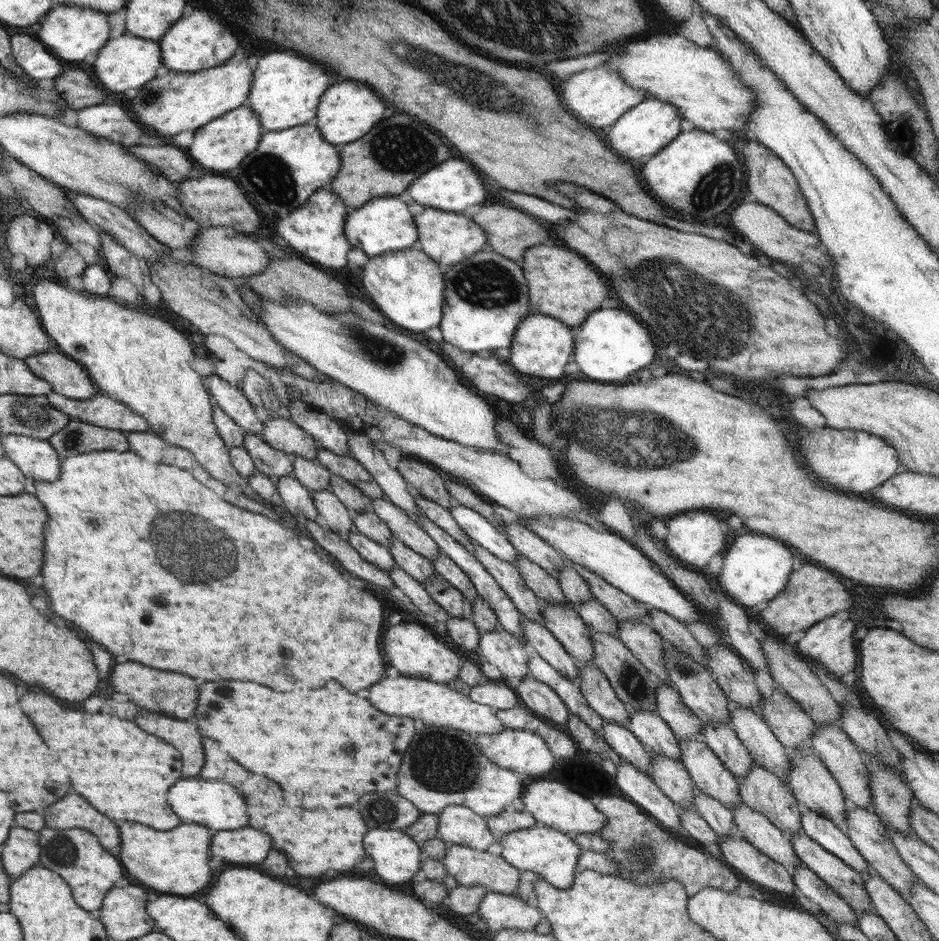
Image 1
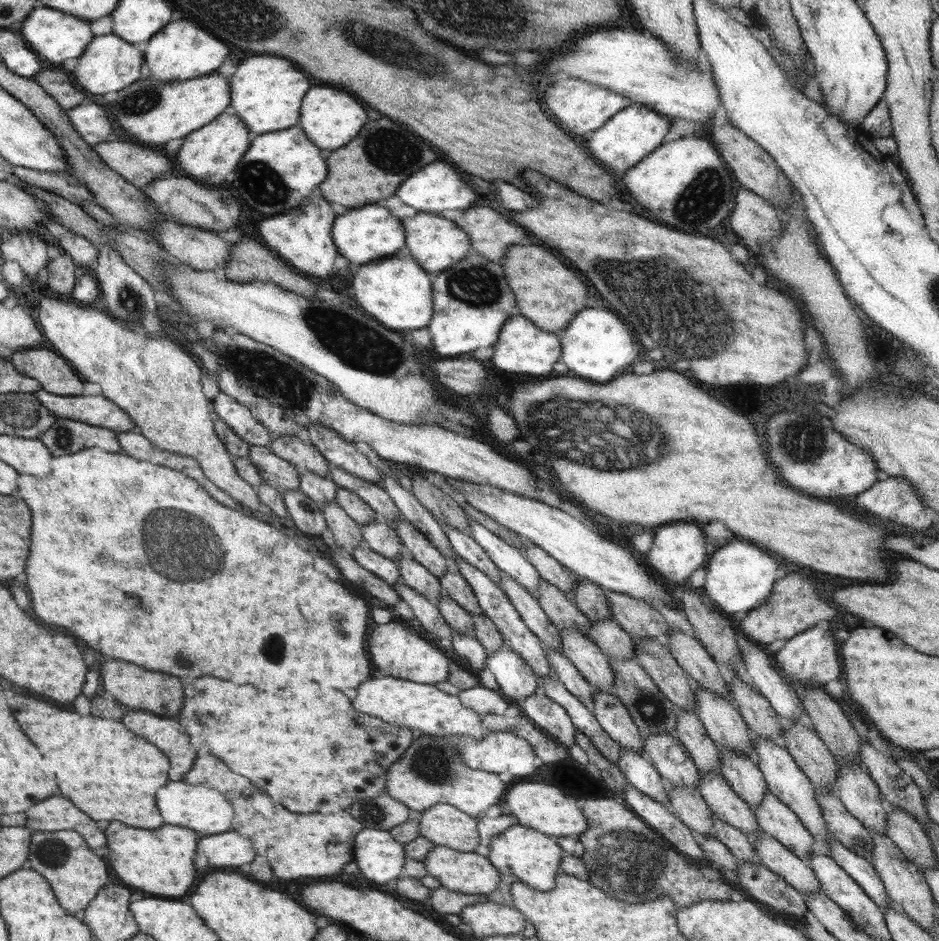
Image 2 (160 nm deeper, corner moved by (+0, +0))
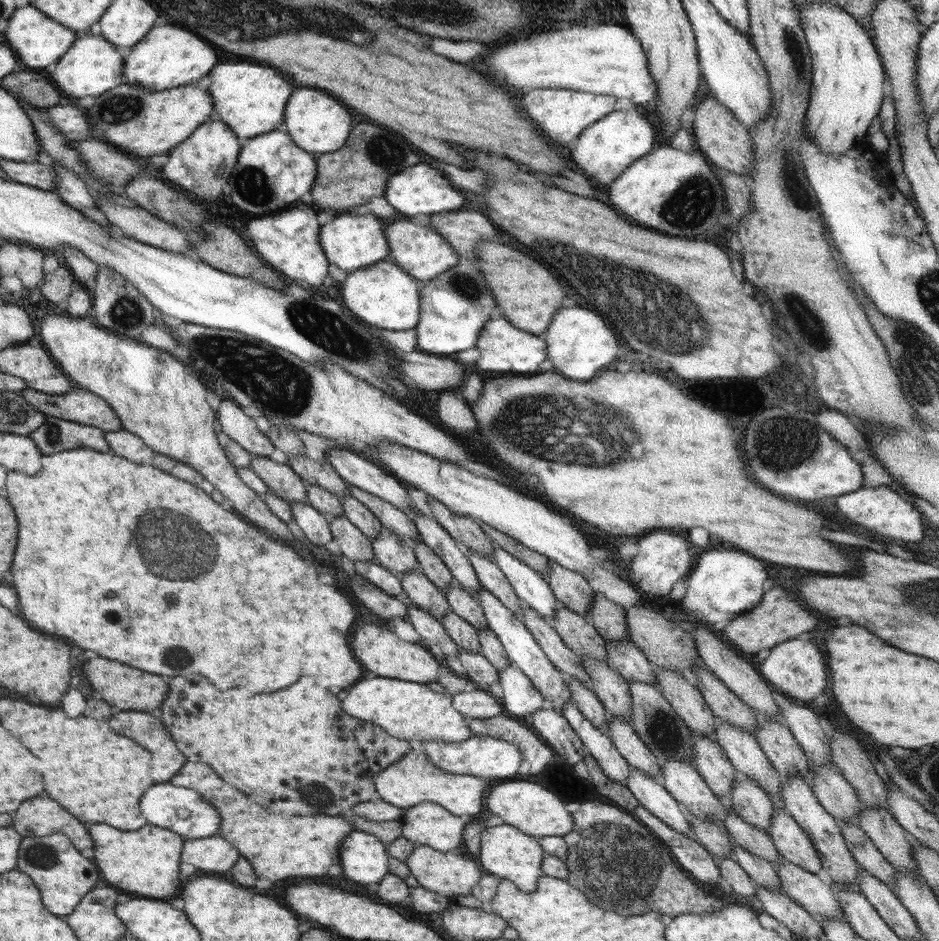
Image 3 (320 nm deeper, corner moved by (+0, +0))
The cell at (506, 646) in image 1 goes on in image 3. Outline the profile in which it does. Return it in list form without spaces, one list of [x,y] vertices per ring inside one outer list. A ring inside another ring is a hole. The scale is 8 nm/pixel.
[[[514,664],[499,670],[499,683],[503,688],[502,707],[509,716],[524,718],[542,709],[543,696],[532,686],[531,680]]]

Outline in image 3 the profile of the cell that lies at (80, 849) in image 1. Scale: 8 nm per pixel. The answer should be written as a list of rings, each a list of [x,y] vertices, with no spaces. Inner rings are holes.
[[[61,832],[23,838],[17,869],[35,881],[42,892],[43,905],[48,912],[63,918],[71,915],[83,896],[102,881],[97,866],[92,864],[89,858],[84,858],[70,839]]]

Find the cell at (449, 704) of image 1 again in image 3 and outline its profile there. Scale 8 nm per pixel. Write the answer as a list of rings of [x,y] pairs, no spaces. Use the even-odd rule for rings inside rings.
[[[366,678],[360,680],[360,684],[354,684],[348,692],[348,696],[342,700],[344,713],[355,717],[360,721],[367,721],[381,727],[386,733],[391,734],[398,740],[442,740],[450,743],[463,742],[474,736],[468,729],[469,720],[462,716],[452,705],[453,695],[432,691],[426,684],[418,684],[412,681],[396,680],[388,678]]]

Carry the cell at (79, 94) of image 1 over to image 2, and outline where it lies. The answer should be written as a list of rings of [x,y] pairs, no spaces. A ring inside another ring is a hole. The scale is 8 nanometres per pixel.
[[[44,68],[33,79],[66,110],[77,107],[86,96],[68,71]]]

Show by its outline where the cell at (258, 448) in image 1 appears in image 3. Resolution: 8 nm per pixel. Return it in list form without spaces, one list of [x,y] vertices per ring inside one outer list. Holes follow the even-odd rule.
[[[253,456],[249,466],[274,495],[286,502],[307,502],[306,484],[288,464],[272,461],[268,456]]]

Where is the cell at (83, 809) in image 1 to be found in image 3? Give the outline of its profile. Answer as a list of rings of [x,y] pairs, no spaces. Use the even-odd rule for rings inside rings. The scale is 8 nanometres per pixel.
[[[32,798],[28,804],[20,804],[12,816],[11,827],[20,833],[20,836],[48,836],[61,832],[88,858],[93,858],[95,842],[84,828],[80,820],[76,820],[72,814],[62,810],[54,800],[50,798]]]

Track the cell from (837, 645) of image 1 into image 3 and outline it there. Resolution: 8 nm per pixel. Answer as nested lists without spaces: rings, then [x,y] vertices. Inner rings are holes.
[[[787,640],[783,643],[777,644],[770,649],[770,655],[757,663],[758,672],[764,677],[773,688],[781,694],[789,695],[789,698],[797,700],[800,704],[811,705],[811,701],[816,698],[826,686],[828,686],[828,670],[824,664],[824,654],[820,652],[818,644],[810,642],[810,640]]]

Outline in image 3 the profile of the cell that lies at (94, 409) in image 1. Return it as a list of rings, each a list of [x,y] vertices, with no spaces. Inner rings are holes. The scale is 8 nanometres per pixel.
[[[26,387],[19,391],[28,404],[39,409],[46,416],[60,417],[64,420],[101,428],[105,432],[116,432],[123,428],[115,409],[103,397],[83,390],[70,390],[64,394],[38,392]]]

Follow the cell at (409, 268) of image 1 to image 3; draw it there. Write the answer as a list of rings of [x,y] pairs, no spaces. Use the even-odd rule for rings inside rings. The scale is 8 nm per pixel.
[[[389,260],[352,271],[341,283],[341,302],[354,316],[368,326],[405,331],[416,328],[420,318],[420,279],[412,278]]]

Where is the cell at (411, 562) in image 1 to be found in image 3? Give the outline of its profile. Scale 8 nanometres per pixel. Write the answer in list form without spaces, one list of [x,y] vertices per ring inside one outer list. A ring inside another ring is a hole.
[[[420,570],[404,574],[400,580],[410,602],[419,606],[424,612],[429,612],[440,622],[444,615],[451,611],[445,593],[436,588],[436,585]]]

